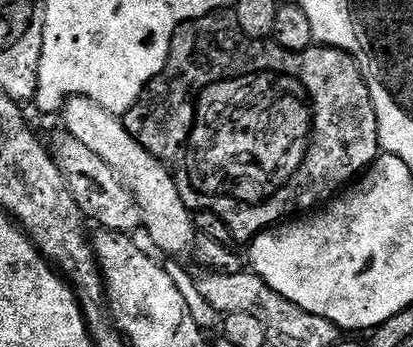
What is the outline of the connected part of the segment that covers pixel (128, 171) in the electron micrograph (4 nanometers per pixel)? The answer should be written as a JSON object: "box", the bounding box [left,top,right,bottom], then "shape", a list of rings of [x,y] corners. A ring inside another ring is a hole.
{"box":[60,95,192,255],"shape":[[[82,95],[67,98],[62,105],[60,118],[64,130],[76,137],[76,141],[81,141],[87,149],[92,149],[92,153],[109,165],[133,193],[142,211],[142,227],[150,234],[151,241],[166,255],[182,255],[189,247],[191,250],[192,212],[184,205],[170,169],[152,157],[152,153],[148,153],[148,149],[144,149],[144,145],[140,145],[132,133],[128,133],[125,122]]]}

